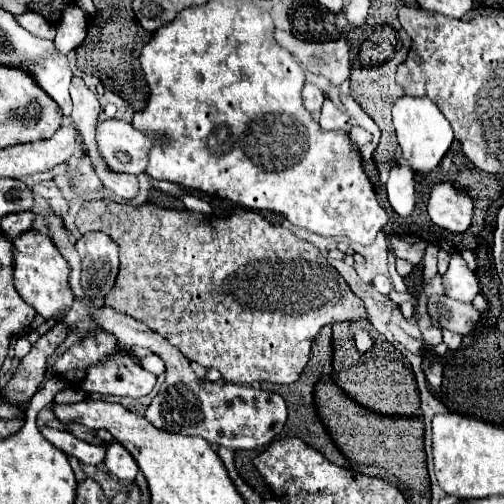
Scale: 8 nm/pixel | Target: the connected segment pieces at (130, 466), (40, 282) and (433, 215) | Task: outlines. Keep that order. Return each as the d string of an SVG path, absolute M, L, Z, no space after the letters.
M118 441L108 445L104 465L106 465L110 475L114 475L122 481L128 481L128 483L134 481L134 477L138 473L138 463L134 461L134 457Z
M30 229L28 233L14 237L12 245L14 245L14 287L16 291L46 321L60 319L74 303L74 295L68 285L70 269L68 269L66 259L56 251L50 237L38 233L36 229Z
M442 181L432 185L428 199L428 215L430 219L452 233L462 233L472 223L474 201L462 189L456 189L452 183Z

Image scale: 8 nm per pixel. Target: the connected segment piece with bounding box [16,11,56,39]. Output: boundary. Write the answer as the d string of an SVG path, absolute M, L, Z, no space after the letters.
M30 11L30 13L18 15L16 21L18 21L24 29L28 29L30 33L34 33L36 37L42 37L42 39L54 39L54 35L56 35L54 25L52 25L52 23L48 25L48 21L46 21L42 15L38 15L38 13L32 13L32 11Z

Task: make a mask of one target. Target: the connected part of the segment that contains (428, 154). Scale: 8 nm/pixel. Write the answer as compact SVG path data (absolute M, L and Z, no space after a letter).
M404 95L394 103L392 117L394 117L398 145L402 147L402 153L406 157L406 161L410 163L410 167L414 171L422 171L422 173L432 171L440 163L444 153L450 149L452 139L454 139L452 127L448 123L448 119L442 115L442 111L438 109L438 105L432 103L430 99L422 99L422 97L416 99L416 97Z

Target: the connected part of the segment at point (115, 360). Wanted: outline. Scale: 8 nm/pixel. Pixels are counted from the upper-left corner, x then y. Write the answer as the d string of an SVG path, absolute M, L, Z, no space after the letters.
M124 353L116 357L108 357L106 363L100 363L88 369L86 379L82 381L82 389L88 393L102 395L126 395L126 397L144 397L156 385L156 375L144 371L140 365L132 363Z

